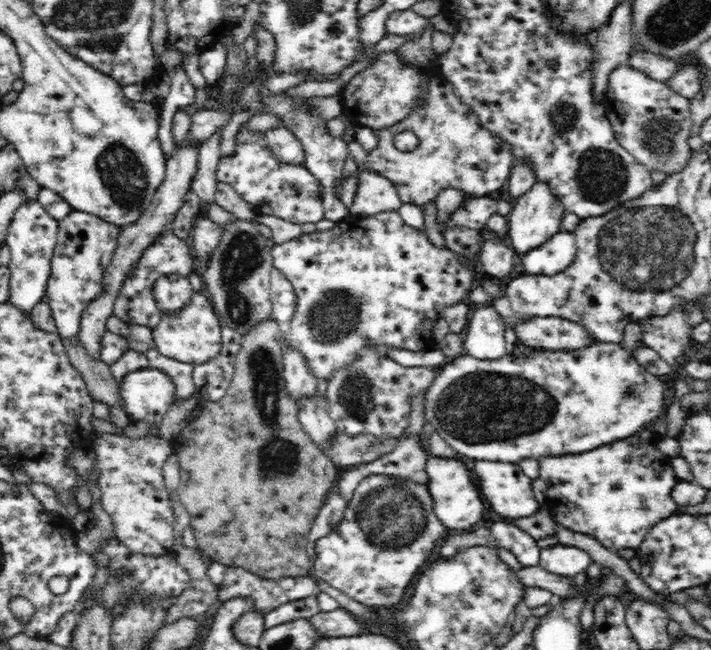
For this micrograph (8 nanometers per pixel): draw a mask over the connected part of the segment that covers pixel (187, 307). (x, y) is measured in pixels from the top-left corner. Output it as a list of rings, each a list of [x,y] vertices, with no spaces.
[[[205,292],[192,293],[191,300],[183,305],[181,309],[162,310],[159,323],[151,329],[151,333],[159,354],[187,364],[204,364],[208,360],[214,360],[222,350],[221,326],[213,304]]]

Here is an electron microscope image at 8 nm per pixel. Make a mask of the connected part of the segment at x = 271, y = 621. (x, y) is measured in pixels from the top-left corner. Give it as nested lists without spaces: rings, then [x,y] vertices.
[[[316,596],[302,600],[289,600],[286,604],[267,612],[263,616],[264,628],[272,628],[298,619],[307,619],[320,611]]]

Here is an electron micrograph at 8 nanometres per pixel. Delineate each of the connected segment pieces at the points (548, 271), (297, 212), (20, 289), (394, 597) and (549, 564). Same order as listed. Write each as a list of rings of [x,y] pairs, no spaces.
[[[558,232],[538,249],[531,251],[522,260],[528,275],[553,276],[573,264],[578,248],[573,233]]]
[[[240,126],[237,144],[230,156],[220,158],[216,166],[216,178],[234,187],[234,190],[256,208],[261,215],[268,215],[293,222],[316,223],[325,218],[321,182],[305,165],[284,164],[266,145],[262,132],[250,132]]]
[[[27,200],[18,206],[14,213],[5,243],[11,251],[10,303],[15,310],[30,315],[45,296],[47,281],[51,271],[51,257],[58,236],[59,221],[50,217],[42,205],[36,200]]]
[[[381,474],[363,478],[354,490],[352,501],[346,506],[340,524],[332,532],[316,540],[316,558],[312,563],[311,574],[315,579],[328,582],[332,588],[369,608],[396,608],[404,596],[408,595],[418,569],[426,564],[426,560],[450,532],[435,515],[434,504],[428,492],[426,484],[406,482]]]
[[[557,545],[541,549],[539,565],[552,574],[574,578],[592,564],[590,555],[574,546]]]

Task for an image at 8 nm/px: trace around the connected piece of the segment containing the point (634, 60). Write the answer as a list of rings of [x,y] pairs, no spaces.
[[[635,48],[629,54],[627,65],[665,84],[669,77],[674,76],[676,63],[674,59]]]

